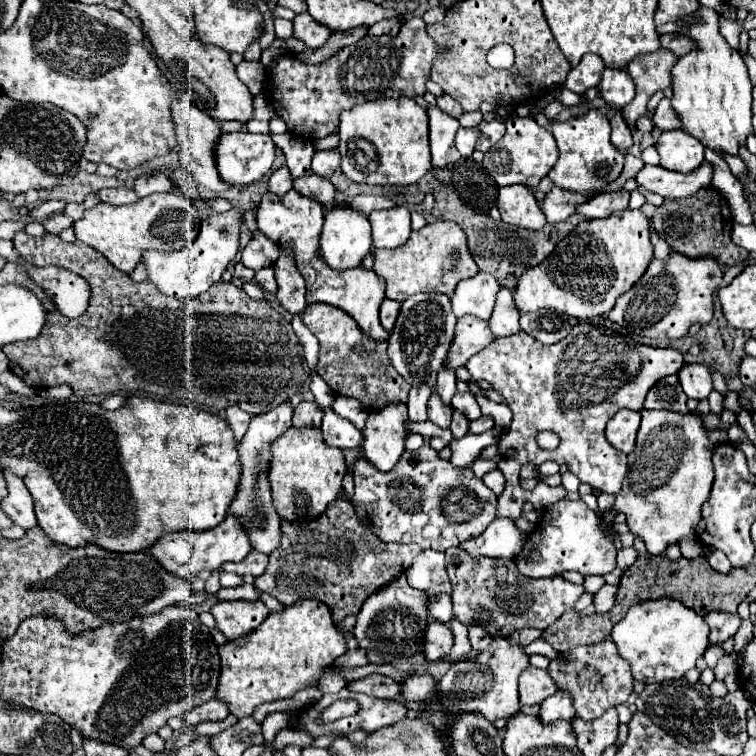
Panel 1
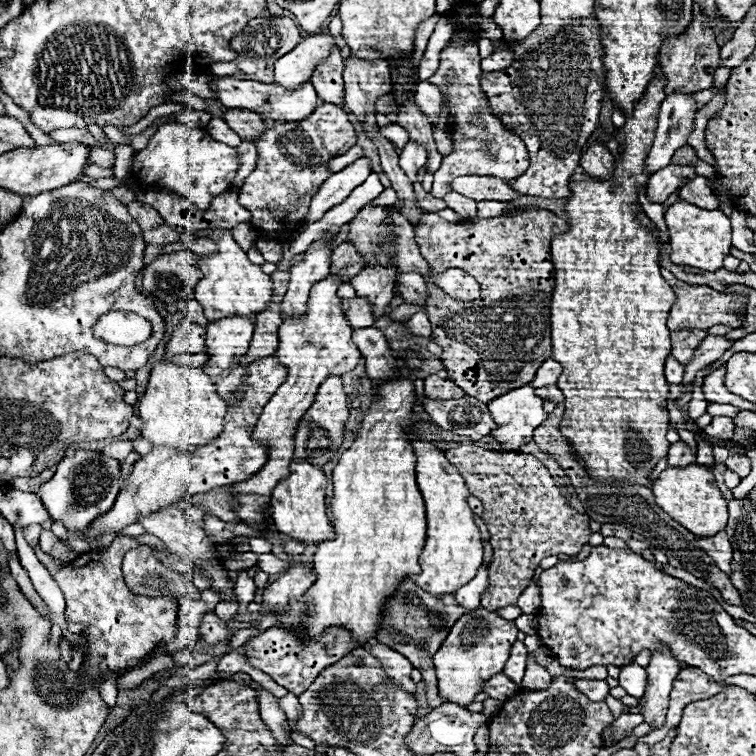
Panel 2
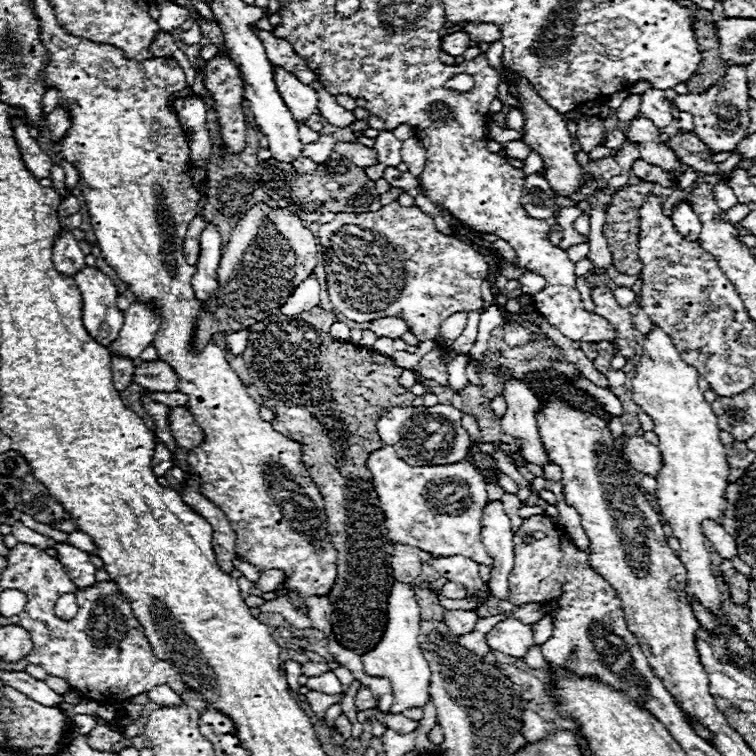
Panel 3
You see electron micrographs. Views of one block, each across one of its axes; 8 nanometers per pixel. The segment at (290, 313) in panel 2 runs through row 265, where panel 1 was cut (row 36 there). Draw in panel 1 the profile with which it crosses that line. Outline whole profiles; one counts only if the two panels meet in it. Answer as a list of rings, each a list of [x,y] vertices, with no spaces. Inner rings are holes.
[[[302,12],[294,18],[294,36],[308,44],[308,48],[322,46],[332,32],[328,28],[322,28],[308,12]]]

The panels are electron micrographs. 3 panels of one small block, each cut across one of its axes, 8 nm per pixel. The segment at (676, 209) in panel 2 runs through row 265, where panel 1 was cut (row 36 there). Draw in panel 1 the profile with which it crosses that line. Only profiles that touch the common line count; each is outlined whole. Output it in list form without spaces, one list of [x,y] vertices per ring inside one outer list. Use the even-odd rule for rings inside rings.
[[[698,6],[692,14],[678,18],[676,30],[678,36],[686,36],[694,42],[694,48],[678,58],[678,62],[672,68],[672,108],[682,118],[682,130],[690,132],[694,138],[702,140],[704,146],[710,146],[712,150],[724,150],[730,154],[738,154],[738,146],[746,144],[746,136],[754,134],[752,130],[752,82],[748,76],[748,70],[742,62],[742,56],[724,40],[720,34],[720,14],[712,8]]]

